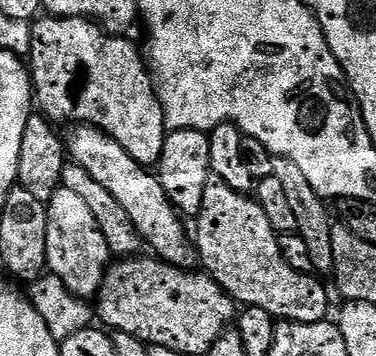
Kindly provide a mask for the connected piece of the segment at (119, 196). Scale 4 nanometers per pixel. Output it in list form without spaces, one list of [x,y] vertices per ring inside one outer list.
[[[76,125],[71,128],[72,136],[67,136],[66,151],[71,162],[86,169],[89,180],[96,183],[109,195],[111,202],[122,212],[123,218],[132,222],[132,227],[145,244],[153,247],[155,254],[172,267],[192,269],[197,266],[198,252],[190,238],[190,231],[184,228],[185,220],[172,206],[162,189],[159,174],[142,166],[118,141],[111,139],[105,131],[96,127]]]

